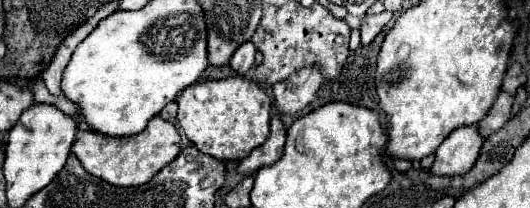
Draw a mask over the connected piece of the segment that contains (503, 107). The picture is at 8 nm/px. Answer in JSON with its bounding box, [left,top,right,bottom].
[478,92,512,138]

